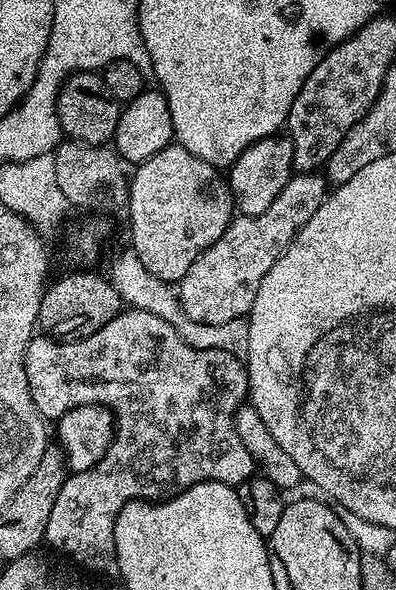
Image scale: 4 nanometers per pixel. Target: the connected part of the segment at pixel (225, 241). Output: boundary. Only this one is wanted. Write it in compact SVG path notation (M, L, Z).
M295 172L290 181L272 199L268 211L258 217L235 216L230 226L216 239L212 247L205 249L188 267L188 271L177 282L178 301L182 310L196 323L219 325L232 319L243 319L249 314L256 299L256 291L264 275L272 271L272 263L292 243L292 239L316 215L328 196L328 182L321 172Z

